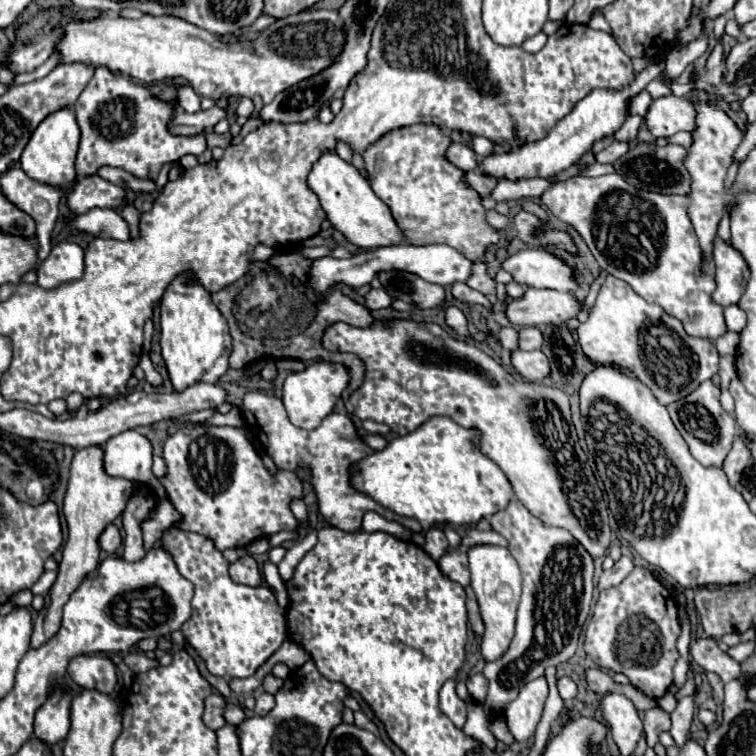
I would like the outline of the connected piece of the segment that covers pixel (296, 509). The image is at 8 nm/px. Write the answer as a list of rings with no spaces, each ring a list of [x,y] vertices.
[[[293,500],[291,502],[291,510],[295,514],[295,518],[299,520],[301,526],[309,526],[309,514],[307,514],[307,506],[301,500]]]

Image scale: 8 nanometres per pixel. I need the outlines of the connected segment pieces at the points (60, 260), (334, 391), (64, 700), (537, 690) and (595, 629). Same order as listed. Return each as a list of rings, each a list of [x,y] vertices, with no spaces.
[[[59,242],[51,254],[37,266],[37,284],[45,290],[57,288],[83,276],[83,248],[75,242]]]
[[[315,362],[309,368],[305,368],[303,372],[293,372],[285,378],[283,382],[283,404],[287,408],[289,420],[305,430],[313,430],[321,424],[321,420],[333,412],[337,398],[341,396],[341,392],[345,390],[349,382],[349,374],[347,368],[343,368],[341,364],[329,364],[329,362]]]
[[[61,688],[51,692],[49,700],[35,714],[35,724],[33,724],[35,738],[39,738],[47,746],[53,746],[65,740],[71,724],[69,702],[71,702],[71,696],[65,694]]]
[[[541,676],[539,680],[527,682],[521,688],[519,696],[507,706],[505,720],[517,742],[529,740],[535,734],[535,728],[543,714],[543,704],[547,700],[547,694],[549,694],[547,680],[545,676]]]
[[[635,566],[619,586],[601,590],[585,630],[585,652],[597,666],[625,674],[637,690],[657,700],[673,682],[673,666],[679,658],[675,644],[679,636],[681,624],[673,592],[647,568]]]

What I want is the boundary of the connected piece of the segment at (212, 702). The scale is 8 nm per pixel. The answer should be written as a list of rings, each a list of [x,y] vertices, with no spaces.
[[[211,694],[211,696],[207,698],[203,722],[205,722],[211,730],[219,730],[219,728],[225,724],[223,708],[225,708],[225,698],[223,698],[221,694]]]

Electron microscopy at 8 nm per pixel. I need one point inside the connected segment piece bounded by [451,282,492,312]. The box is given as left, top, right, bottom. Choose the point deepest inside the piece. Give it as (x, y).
(462, 292)

